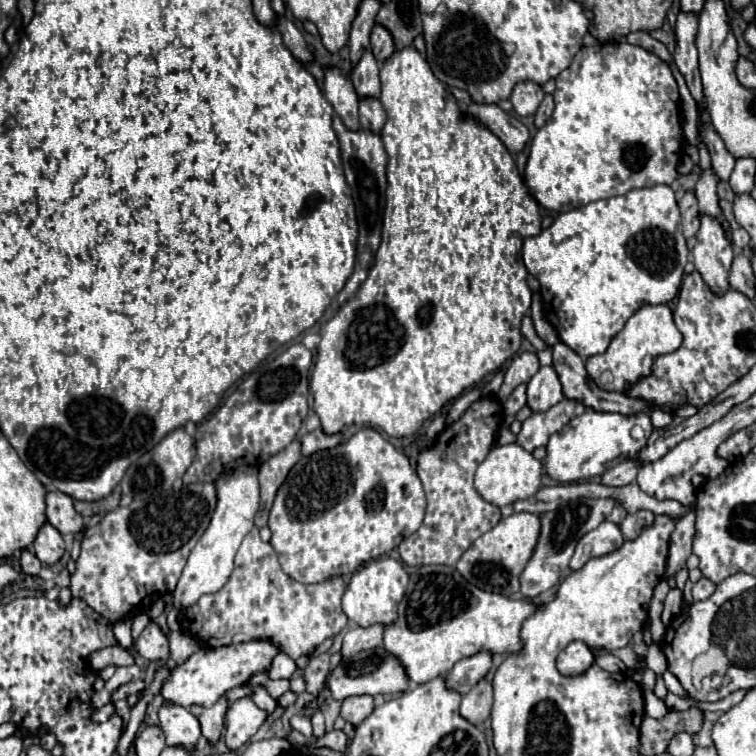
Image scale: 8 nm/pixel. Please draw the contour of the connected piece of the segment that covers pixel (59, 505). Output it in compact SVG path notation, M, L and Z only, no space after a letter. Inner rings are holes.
M47 493L47 519L61 533L83 533L87 529L85 519L73 509L73 499L65 493Z

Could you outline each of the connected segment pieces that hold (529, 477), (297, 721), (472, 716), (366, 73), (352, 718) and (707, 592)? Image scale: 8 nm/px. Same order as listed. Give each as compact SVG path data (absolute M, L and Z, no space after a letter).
M517 443L497 445L489 451L487 459L477 467L475 489L487 503L495 507L503 507L503 505L533 497L541 487L541 473L543 473L543 463L537 461L531 453L527 453Z
M293 715L293 717L289 719L289 723L291 723L291 729L303 733L305 737L311 737L311 735L313 735L313 729L311 729L311 721L309 721L309 717Z
M483 679L461 699L459 713L469 723L481 725L491 713L491 705L493 705L493 689L491 689L491 683Z
M369 49L361 57L359 65L355 67L355 71L351 75L351 83L353 83L359 99L367 99L367 97L377 99L379 97L379 63L375 61L375 57Z
M359 695L359 697L349 697L343 701L341 705L341 717L351 723L351 725L359 725L363 719L367 719L371 715L371 711L375 709L373 705L373 697L371 695Z
M701 577L695 585L693 585L693 599L699 601L699 599L707 599L713 595L713 591L717 589L717 585L713 581L709 581L707 577Z

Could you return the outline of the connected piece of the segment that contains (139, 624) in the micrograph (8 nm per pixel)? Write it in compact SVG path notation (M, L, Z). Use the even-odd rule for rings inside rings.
M141 613L141 615L137 615L137 617L132 618L132 637L133 639L137 639L137 635L141 634L144 628L149 624L151 621L151 617L147 615L147 613ZM137 631L137 633L135 633Z

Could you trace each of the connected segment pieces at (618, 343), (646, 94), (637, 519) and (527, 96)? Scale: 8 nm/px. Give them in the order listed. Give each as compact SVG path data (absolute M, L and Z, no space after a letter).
M645 305L641 307L623 327L621 333L617 333L609 345L609 349L603 353L603 355L593 355L587 359L587 371L589 371L589 377L597 383L597 387L601 387L603 391L617 391L617 393L623 393L627 391L629 387L633 387L633 383L641 381L643 377L649 377L651 375L651 367L653 367L653 361L657 355L663 355L663 353L673 353L675 349L679 349L681 345L681 333L679 329L675 327L673 323L673 313L667 305Z
M627 41L621 43L605 43L605 45L595 45L595 47L581 47L579 53L575 55L575 59L571 61L571 65L561 71L561 75L557 75L557 89L553 93L555 97L555 111L553 115L547 119L547 123L535 133L531 145L529 145L529 159L527 159L527 167L525 167L525 187L529 187L529 193L533 195L533 199L537 199L537 203L549 211L571 211L575 207L587 205L591 201L599 201L599 199L609 199L615 195L623 195L631 189L641 189L641 187L655 187L655 185L671 185L677 179L677 163L681 159L681 149L683 149L683 127L681 127L681 115L679 115L679 89L677 89L677 81L669 69L669 65L665 61L661 61L657 55L629 45Z
M637 511L635 515L627 515L625 521L619 525L621 533L625 539L637 539L637 535L649 527L649 523L653 523L655 515L651 515L651 511Z
M519 81L511 93L513 111L521 117L533 115L537 111L539 103L543 101L543 97L545 97L545 93L543 93L541 85L537 85L533 81Z

